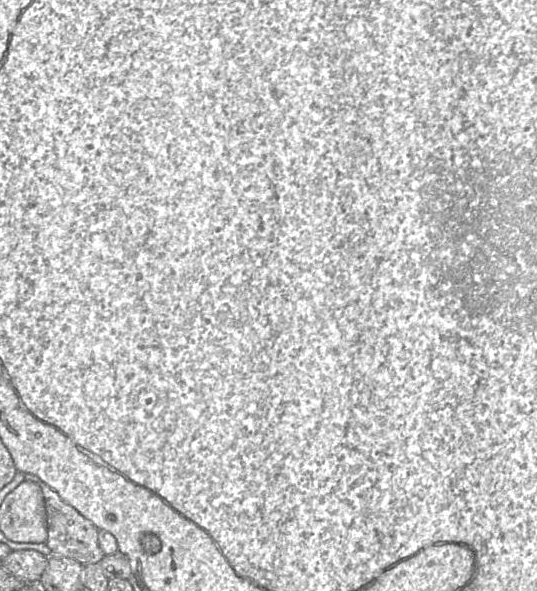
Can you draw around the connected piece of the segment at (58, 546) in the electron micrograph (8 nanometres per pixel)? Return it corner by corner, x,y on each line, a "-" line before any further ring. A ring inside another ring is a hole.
25,473
24,478
39,485
43,492
48,532
45,544
51,550
52,555
75,559
83,566
98,563
104,557
104,553
99,545
98,529
96,526
81,515
75,508
64,502
60,496
39,477

